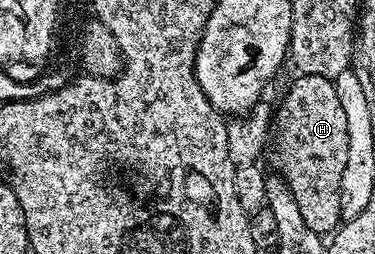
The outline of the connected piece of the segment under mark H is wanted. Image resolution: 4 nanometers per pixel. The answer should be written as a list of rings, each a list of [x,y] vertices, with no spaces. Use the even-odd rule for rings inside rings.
[[[313,75],[296,77],[288,87],[282,113],[279,117],[277,114],[274,129],[286,131],[290,141],[300,147],[296,151],[296,159],[292,161],[292,169],[282,178],[294,195],[294,201],[298,201],[298,213],[302,213],[302,221],[306,221],[306,225],[310,225],[310,229],[322,237],[335,232],[342,223],[340,194],[348,152],[346,113],[338,101],[335,82]]]

